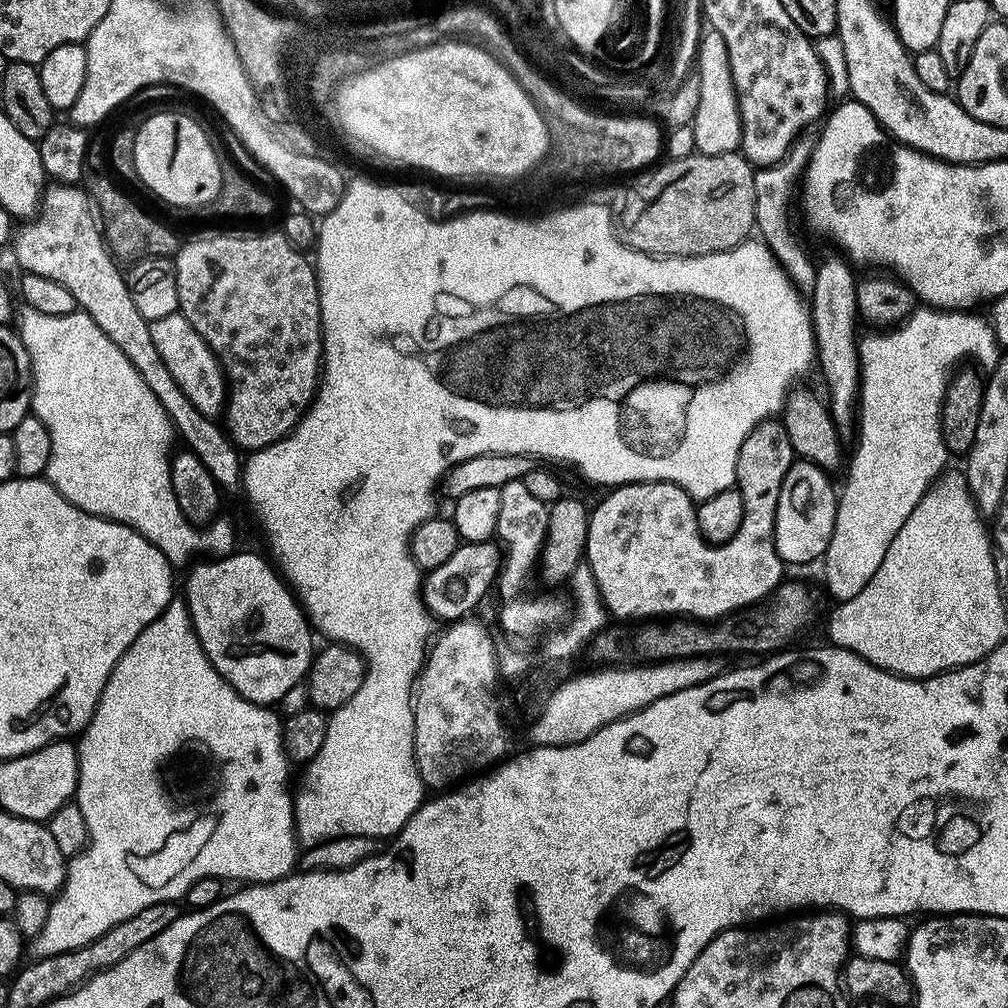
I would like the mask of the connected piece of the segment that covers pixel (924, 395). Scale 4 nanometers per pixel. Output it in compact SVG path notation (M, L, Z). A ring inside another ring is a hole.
M916 310L912 315L904 321L903 324L891 329L887 334L872 334L876 336L868 336L859 341L858 349L860 352L860 371L862 373L862 383L860 386L860 403L858 405L858 432L860 428L860 445L856 448L856 480L860 483L860 504L864 509L860 512L860 524L844 524L837 523L832 541L828 547L828 552L824 555L822 567L828 575L828 592L836 599L836 602L853 600L858 598L858 594L862 594L862 590L866 590L866 586L870 586L870 582L874 578L874 574L878 574L878 569L882 567L882 562L886 562L886 554L890 554L890 546L894 542L894 538L898 538L898 534L902 530L902 526L906 526L906 522L910 518L910 514L914 514L916 507L922 502L922 498L927 494L929 488L940 479L944 468L950 461L950 453L946 442L944 441L944 431L940 425L940 418L944 415L944 396L948 393L948 385L957 371L958 366L963 360L968 360L973 356L981 369L995 369L996 365L1002 359L1002 349L996 342L996 335L992 333L991 323L987 319L979 320L976 314L965 314L962 312L942 312L939 310Z

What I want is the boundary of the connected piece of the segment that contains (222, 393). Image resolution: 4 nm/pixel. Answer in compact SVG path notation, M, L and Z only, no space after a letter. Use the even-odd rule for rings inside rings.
M179 314L170 318L151 321L152 337L154 346L158 346L158 354L162 354L162 362L170 369L170 374L174 374L174 382L182 386L186 398L194 402L202 414L213 418L219 417L225 411L230 399L230 381L224 374L224 367L220 365L220 359L210 350L208 343L186 322L186 318Z

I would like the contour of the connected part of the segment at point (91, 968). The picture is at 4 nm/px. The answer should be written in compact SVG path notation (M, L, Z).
M179 903L159 904L150 906L150 910L142 910L142 914L134 914L130 922L122 922L122 926L114 926L98 942L90 942L90 946L82 946L82 950L74 950L66 954L57 956L45 956L37 959L36 965L32 968L32 996L38 1003L47 1005L49 1002L57 1000L59 996L66 996L69 992L80 987L89 978L105 972L108 968L113 968L118 962L125 960L146 942L158 938L162 930L170 930L174 922L178 922L182 915Z

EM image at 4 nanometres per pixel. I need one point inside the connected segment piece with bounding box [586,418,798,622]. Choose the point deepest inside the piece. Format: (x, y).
(645, 570)

